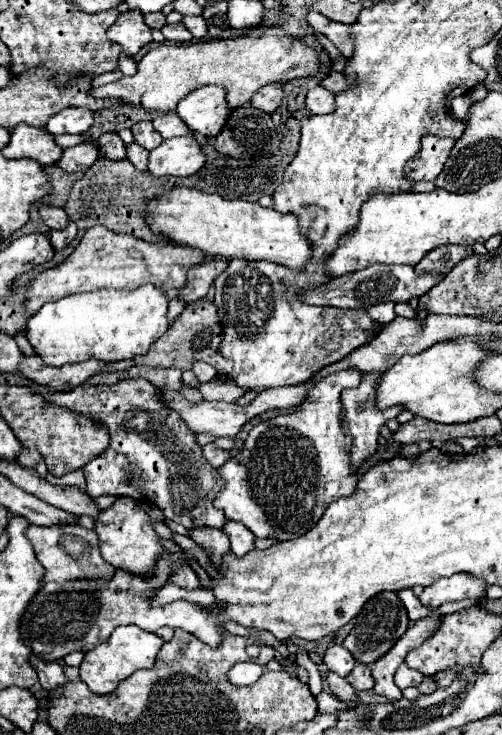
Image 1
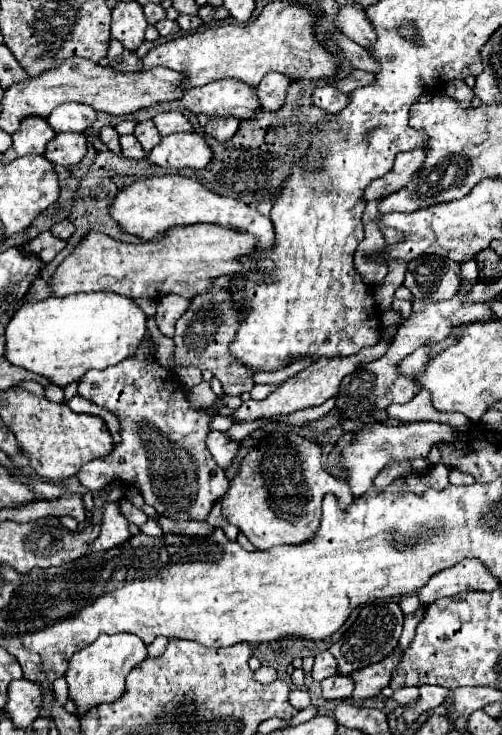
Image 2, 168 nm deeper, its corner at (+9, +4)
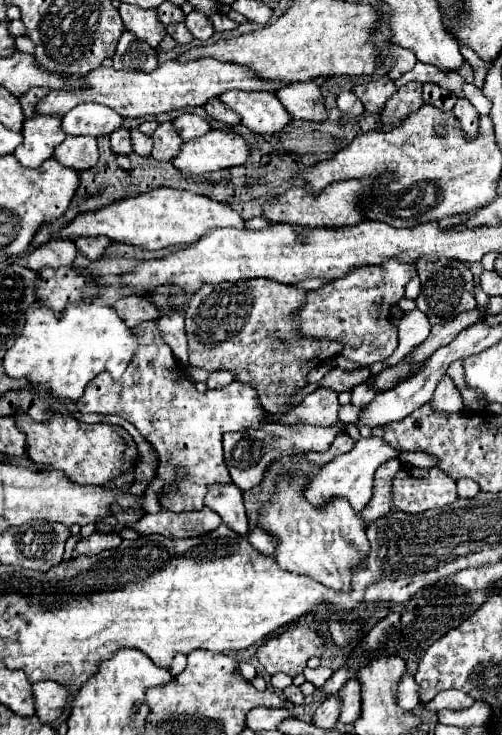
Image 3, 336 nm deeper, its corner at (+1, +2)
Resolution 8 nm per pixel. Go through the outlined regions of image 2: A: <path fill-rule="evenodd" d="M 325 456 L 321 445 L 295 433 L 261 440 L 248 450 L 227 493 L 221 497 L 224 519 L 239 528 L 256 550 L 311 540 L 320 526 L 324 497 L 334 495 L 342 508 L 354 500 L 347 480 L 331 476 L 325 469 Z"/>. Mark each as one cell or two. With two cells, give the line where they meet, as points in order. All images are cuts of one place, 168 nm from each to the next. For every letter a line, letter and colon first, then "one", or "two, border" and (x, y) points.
A: one

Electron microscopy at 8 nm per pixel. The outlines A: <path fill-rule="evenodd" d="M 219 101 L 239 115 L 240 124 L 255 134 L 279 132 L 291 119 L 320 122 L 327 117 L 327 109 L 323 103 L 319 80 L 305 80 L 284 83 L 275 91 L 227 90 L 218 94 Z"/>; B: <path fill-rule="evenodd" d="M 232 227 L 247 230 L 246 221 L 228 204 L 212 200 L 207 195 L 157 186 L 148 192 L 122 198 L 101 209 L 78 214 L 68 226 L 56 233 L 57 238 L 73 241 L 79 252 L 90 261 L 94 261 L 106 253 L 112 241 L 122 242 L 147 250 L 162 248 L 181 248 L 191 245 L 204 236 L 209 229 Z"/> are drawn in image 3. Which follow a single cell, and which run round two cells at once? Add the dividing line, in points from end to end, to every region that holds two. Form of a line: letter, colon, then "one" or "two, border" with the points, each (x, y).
A: two, border (273, 91), (278, 101), (292, 118)
B: two, border (73, 240), (76, 236), (105, 235), (111, 241)

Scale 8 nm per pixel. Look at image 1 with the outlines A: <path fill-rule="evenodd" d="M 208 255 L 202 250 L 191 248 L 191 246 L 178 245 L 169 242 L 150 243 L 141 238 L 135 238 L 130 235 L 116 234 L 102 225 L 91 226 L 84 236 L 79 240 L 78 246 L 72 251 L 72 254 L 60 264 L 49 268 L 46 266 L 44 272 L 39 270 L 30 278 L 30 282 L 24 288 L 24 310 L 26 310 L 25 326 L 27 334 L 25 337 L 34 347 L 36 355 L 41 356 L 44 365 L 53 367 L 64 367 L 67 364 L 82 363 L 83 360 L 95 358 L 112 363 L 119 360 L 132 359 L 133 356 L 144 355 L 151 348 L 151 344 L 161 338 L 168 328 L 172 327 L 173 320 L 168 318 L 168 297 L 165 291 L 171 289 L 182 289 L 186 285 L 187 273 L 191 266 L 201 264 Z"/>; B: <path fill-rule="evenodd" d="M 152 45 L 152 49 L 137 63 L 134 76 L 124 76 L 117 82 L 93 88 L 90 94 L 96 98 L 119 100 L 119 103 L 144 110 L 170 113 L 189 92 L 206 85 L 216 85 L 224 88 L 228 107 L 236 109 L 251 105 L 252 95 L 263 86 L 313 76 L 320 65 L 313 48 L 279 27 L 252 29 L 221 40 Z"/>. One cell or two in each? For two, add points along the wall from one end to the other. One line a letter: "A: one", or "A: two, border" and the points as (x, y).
A: two, border (164, 291), (146, 282), (130, 290), (104, 289), (75, 293), (47, 301), (27, 321)
B: one

